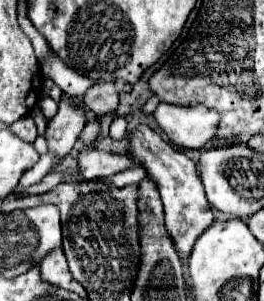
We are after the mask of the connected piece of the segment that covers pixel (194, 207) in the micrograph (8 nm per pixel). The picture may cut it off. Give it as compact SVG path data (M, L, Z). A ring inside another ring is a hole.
M140 125L130 141L130 155L140 161L140 165L150 173L150 177L158 183L162 203L164 203L164 213L166 213L166 231L170 233L170 239L174 241L182 261L188 261L190 249L194 247L194 241L208 229L214 221L210 213L210 203L204 195L202 181L196 169L196 163L188 159L182 151L176 151L172 145L168 145L158 133L154 133L150 127Z

